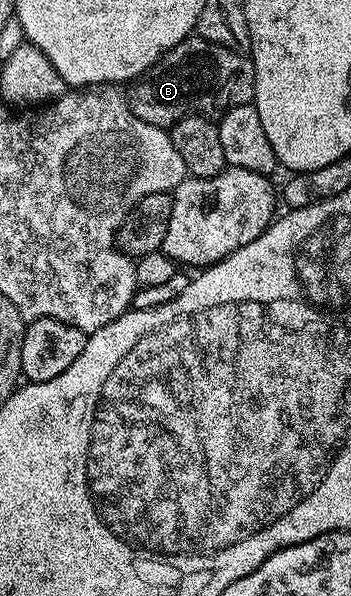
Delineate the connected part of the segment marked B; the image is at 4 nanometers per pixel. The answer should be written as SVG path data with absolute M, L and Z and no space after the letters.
M191 37L180 41L180 45L176 45L168 53L164 53L145 73L133 80L129 84L125 96L132 113L136 117L140 117L140 121L148 121L148 125L169 129L173 127L176 121L180 121L189 115L210 117L215 113L227 111L227 109L236 105L253 103L255 85L254 63L250 60L249 54L229 51L220 45L210 43L207 39Z

